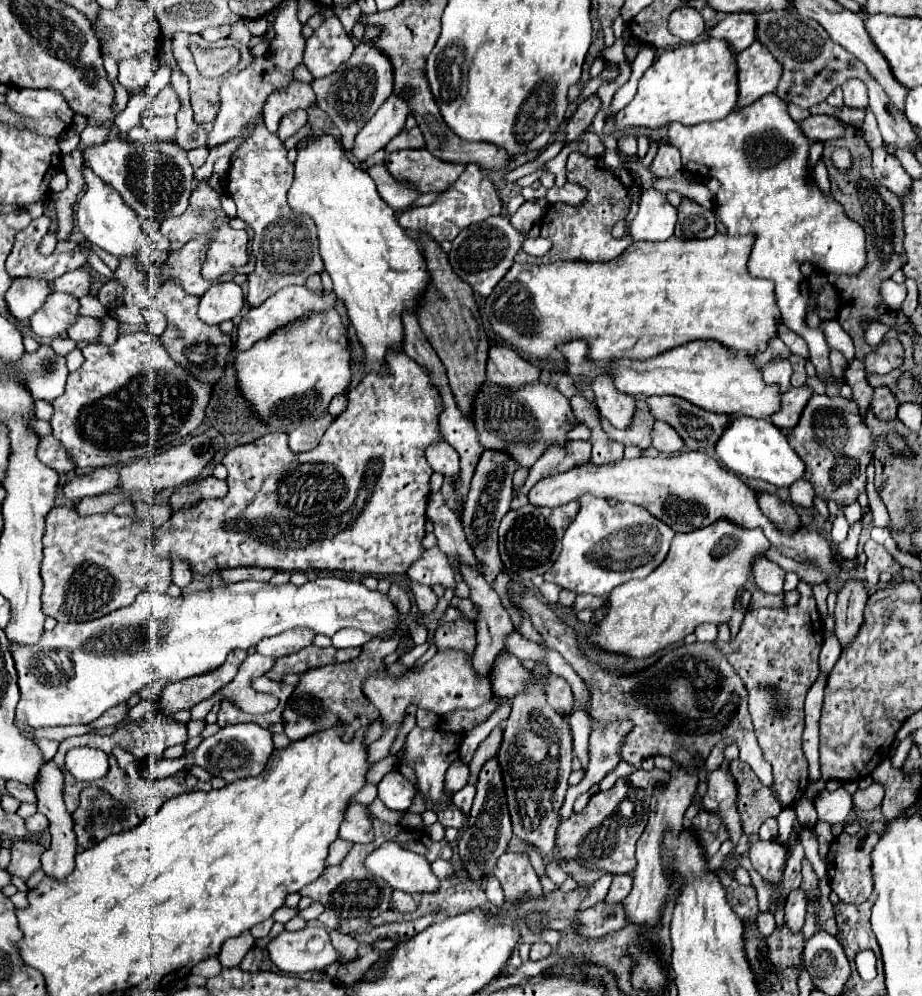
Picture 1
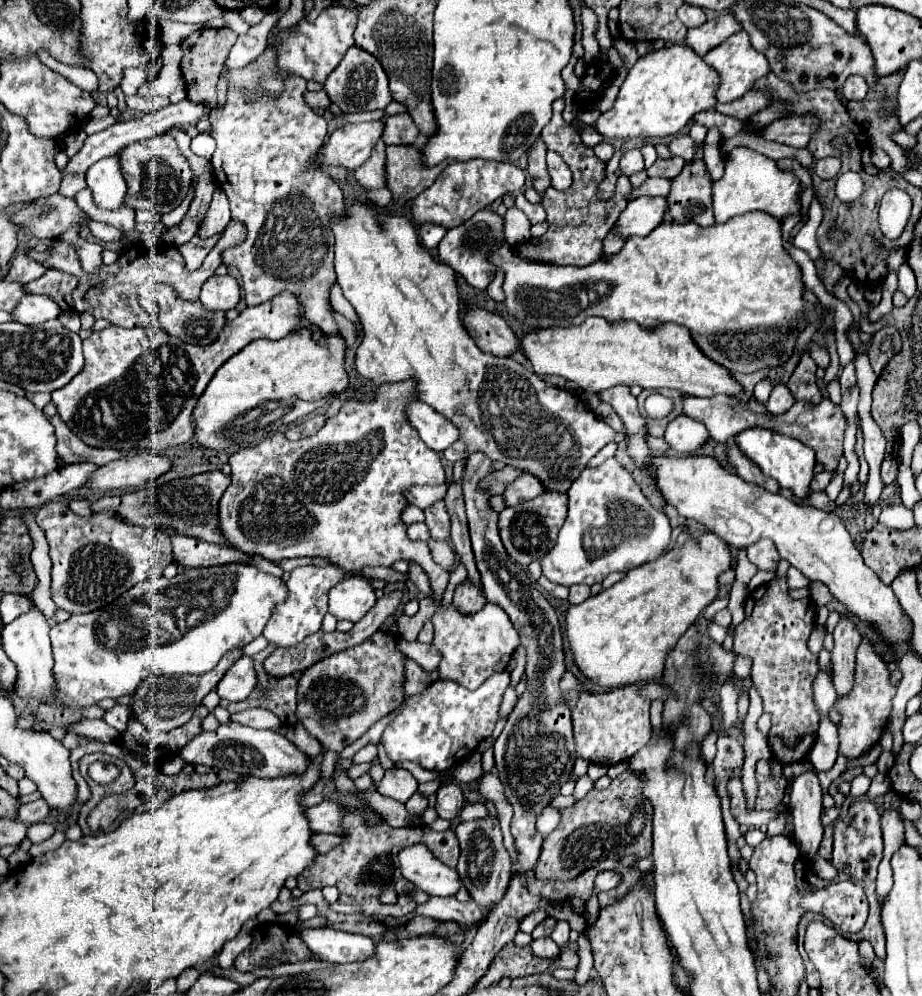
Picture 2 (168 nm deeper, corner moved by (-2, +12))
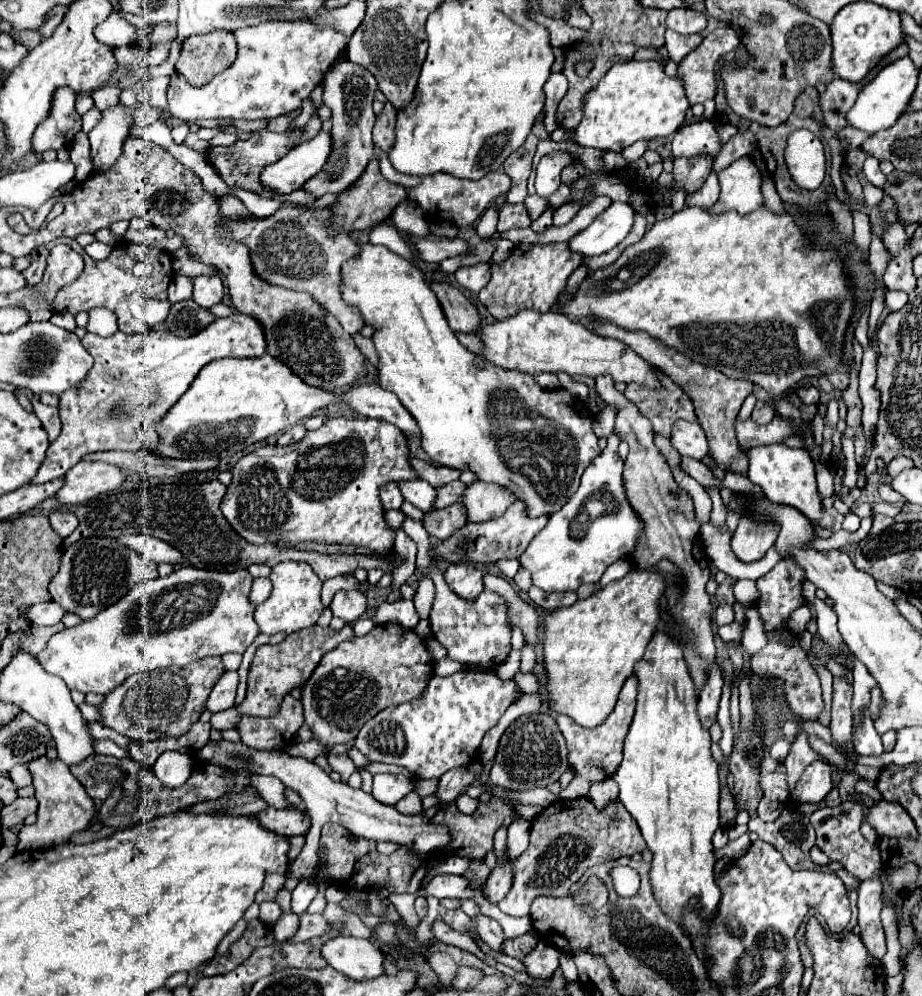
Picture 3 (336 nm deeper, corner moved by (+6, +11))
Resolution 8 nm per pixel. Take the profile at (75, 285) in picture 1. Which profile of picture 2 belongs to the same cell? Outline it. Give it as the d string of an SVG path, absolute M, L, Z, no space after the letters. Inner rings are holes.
M48 270L44 276L38 280L30 282L24 286L26 294L46 294L50 296L62 310L72 308L72 290L76 288L78 278L66 272L58 270Z

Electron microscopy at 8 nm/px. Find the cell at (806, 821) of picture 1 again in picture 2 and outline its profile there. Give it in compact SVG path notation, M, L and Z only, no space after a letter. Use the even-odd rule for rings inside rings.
M802 772L792 782L790 812L794 816L794 840L806 858L818 852L822 840L822 810L822 788L816 772Z

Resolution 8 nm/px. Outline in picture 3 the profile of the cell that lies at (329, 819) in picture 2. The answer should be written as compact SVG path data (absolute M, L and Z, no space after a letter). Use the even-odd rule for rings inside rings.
M268 807L266 811L258 813L258 821L278 833L278 835L306 835L310 829L310 819L304 811L300 811L298 807L286 807L286 809L274 809Z

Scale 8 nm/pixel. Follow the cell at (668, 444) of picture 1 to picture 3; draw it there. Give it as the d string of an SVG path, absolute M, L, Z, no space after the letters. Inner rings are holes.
M678 419L672 425L670 433L670 443L672 447L682 455L682 457L692 457L692 459L702 459L708 455L708 443L706 443L706 433L698 425L698 421L682 421Z

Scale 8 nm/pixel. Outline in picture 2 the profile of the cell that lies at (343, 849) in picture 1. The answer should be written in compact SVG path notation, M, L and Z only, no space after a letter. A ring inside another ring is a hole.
M316 834L312 836L312 846L318 848L318 852L328 852L330 848L335 848L342 842L342 837L336 834Z

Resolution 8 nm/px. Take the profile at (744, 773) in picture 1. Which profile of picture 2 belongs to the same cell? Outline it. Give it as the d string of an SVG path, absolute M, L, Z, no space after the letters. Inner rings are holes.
M758 760L756 780L760 786L760 792L756 796L756 810L776 810L784 802L784 796L788 792L788 780L774 782L768 760Z

